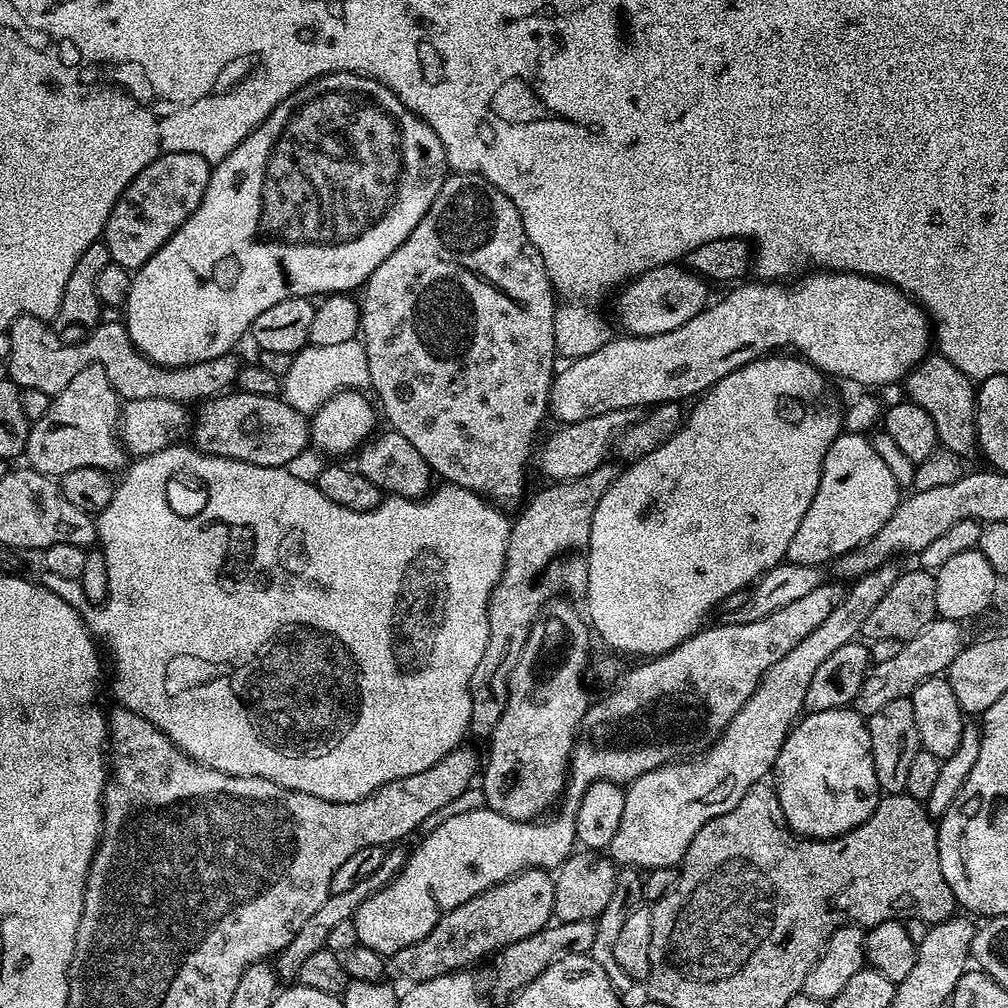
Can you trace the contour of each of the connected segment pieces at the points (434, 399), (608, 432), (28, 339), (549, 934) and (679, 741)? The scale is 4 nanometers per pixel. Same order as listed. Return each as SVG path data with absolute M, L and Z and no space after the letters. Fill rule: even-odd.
M458 172L449 175L438 190L430 210L426 210L422 222L418 222L418 226L410 230L406 242L402 242L402 246L398 246L398 250L394 250L394 254L390 254L390 258L386 258L386 262L382 262L382 266L378 266L378 270L374 270L374 274L368 276L362 285L363 292L360 331L366 359L369 362L370 388L376 391L375 399L378 404L380 399L379 407L382 409L383 419L385 416L392 423L389 424L391 431L402 434L402 438L407 438L410 446L414 446L414 450L418 450L418 454L426 458L433 473L441 481L457 484L459 488L476 492L500 506L516 503L519 505L525 499L524 467L528 464L532 439L535 438L544 415L547 417L550 412L548 407L550 386L558 368L558 363L556 364L558 297L546 274L542 254L538 254L538 250L534 250L534 246L526 238L526 230L522 226L522 218L514 202L510 202L510 198L506 198L506 194L498 190L498 186L494 186L478 174Z
M635 409L607 411L606 414L595 415L594 418L582 419L581 422L561 425L545 442L540 452L540 468L549 481L573 480L588 474L590 470L605 463L607 452L615 443L617 436L639 419Z
M19 316L7 333L8 375L21 390L33 388L36 392L48 392L47 394L61 392L63 388L70 386L70 378L74 378L74 374L90 364L97 364L102 366L102 370L106 370L106 378L110 378L121 401L166 398L188 406L191 405L191 400L203 402L229 391L235 385L236 375L242 367L241 361L236 361L235 355L229 354L210 358L206 362L194 362L190 366L164 368L153 360L148 360L137 350L123 323L101 322L83 340L61 343L61 348L52 348L52 332L48 328L51 327L43 320L33 316Z
M579 920L578 922L559 921L549 924L547 927L527 938L522 938L516 943L503 948L495 955L494 962L494 986L498 993L513 995L530 981L538 976L546 966L557 960L558 957L567 955L585 955L594 942L596 925L593 921Z
M825 582L818 586L818 590L810 590L810 594L798 598L798 602L790 602L790 606L774 610L774 614L770 614L770 618L762 618L762 622L720 622L717 623L717 628L705 626L693 636L687 636L677 648L671 648L663 656L654 656L637 663L640 665L630 669L597 704L596 701L589 703L580 729L576 731L576 745L572 747L570 775L562 793L560 813L547 818L515 820L486 806L479 806L480 808L468 808L465 812L456 812L453 816L445 815L445 820L413 852L407 853L403 870L385 888L378 890L373 896L366 898L362 906L358 906L354 919L360 944L380 953L384 958L391 958L398 950L402 950L402 946L410 946L426 938L426 934L434 930L440 917L462 906L462 902L474 898L474 894L485 892L526 868L559 868L574 851L577 843L576 811L584 791L591 784L609 780L627 786L642 774L658 770L663 764L671 764L681 758L692 758L711 748L730 718L734 718L734 714L742 710L746 698L754 694L766 670L770 670L770 666L774 666L778 658L790 654L790 650L794 650L794 646L798 646L798 642L802 642L802 638L806 638L810 630L822 626L822 622L826 622L826 618L844 600L845 595L845 585Z

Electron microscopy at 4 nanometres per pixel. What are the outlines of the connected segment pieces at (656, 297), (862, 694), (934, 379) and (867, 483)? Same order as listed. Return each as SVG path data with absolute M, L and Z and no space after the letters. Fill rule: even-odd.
M679 263L663 264L646 270L641 276L633 276L627 284L619 289L620 297L616 300L616 312L620 315L620 324L630 336L657 336L670 334L678 326L686 326L710 303L708 297L709 281L703 276L689 272Z
M932 620L926 630L919 632L914 638L904 641L902 651L896 657L890 658L890 662L875 662L869 667L868 677L862 682L862 690L858 690L854 701L854 707L861 716L867 718L878 714L882 706L894 702L894 698L909 698L912 691L926 678L947 673L950 662L958 658L958 654L964 648L966 637L962 629L961 621Z
M929 354L922 363L916 365L903 381L907 399L913 404L922 406L926 414L934 422L934 430L938 430L941 449L953 452L956 456L967 458L976 456L976 389L977 385L954 362L945 356Z
M845 431L826 450L814 502L810 502L810 510L802 514L802 522L794 538L790 538L787 563L815 568L831 565L872 540L890 522L890 514L894 514L901 499L902 487L882 462L871 439L859 432Z

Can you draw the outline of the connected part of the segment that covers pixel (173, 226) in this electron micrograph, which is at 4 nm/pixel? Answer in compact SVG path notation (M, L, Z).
M175 152L174 154L162 154L146 170L142 170L126 186L126 190L118 198L114 210L110 210L110 218L104 227L103 243L108 246L108 258L111 263L129 270L141 268L156 251L166 243L171 236L198 210L202 198L206 194L206 186L212 177L213 165L208 163L202 154L190 154L189 152Z

